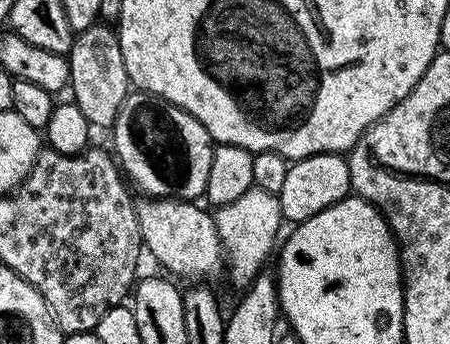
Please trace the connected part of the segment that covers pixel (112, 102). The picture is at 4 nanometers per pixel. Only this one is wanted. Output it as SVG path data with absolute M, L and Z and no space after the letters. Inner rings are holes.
M99 23L88 27L88 31L80 31L75 36L66 62L70 72L68 93L74 105L80 107L84 119L88 119L95 130L109 130L116 123L116 115L120 115L120 107L124 107L124 99L132 91L117 28L110 23Z

